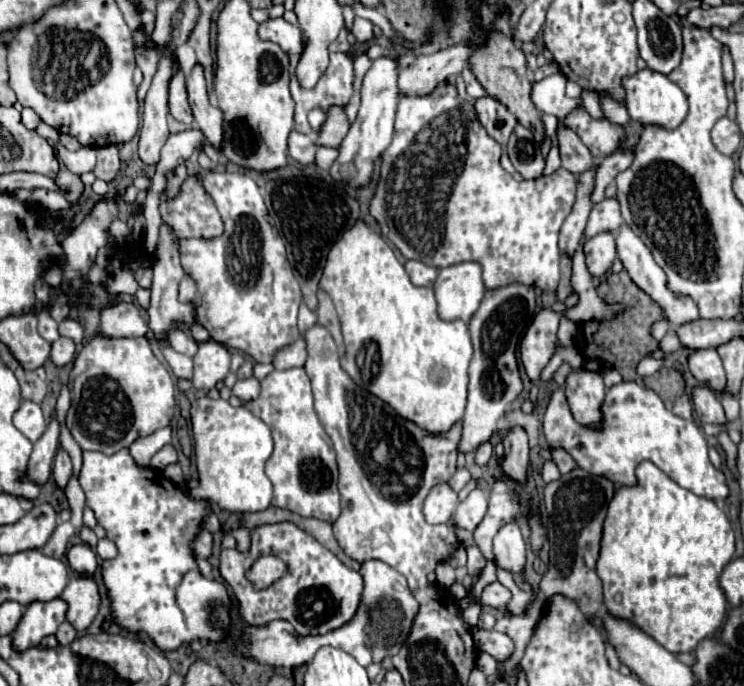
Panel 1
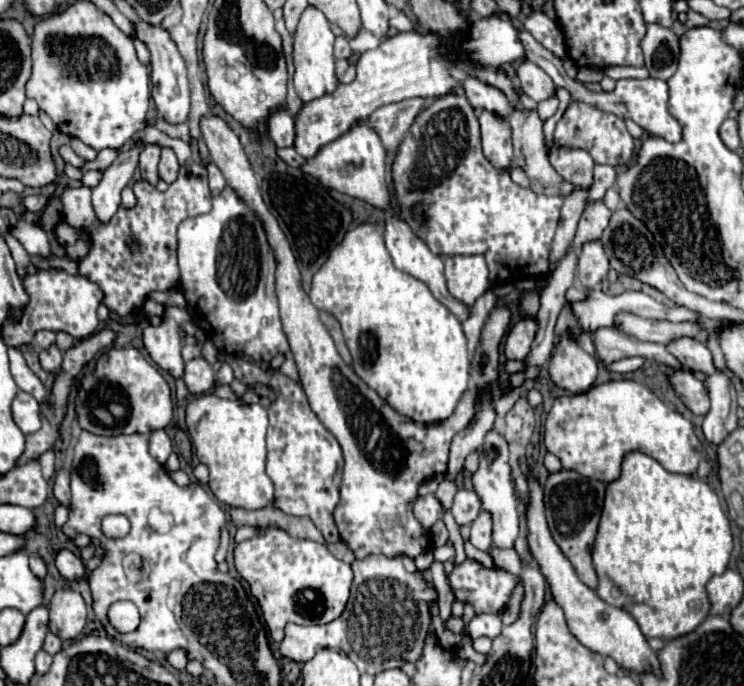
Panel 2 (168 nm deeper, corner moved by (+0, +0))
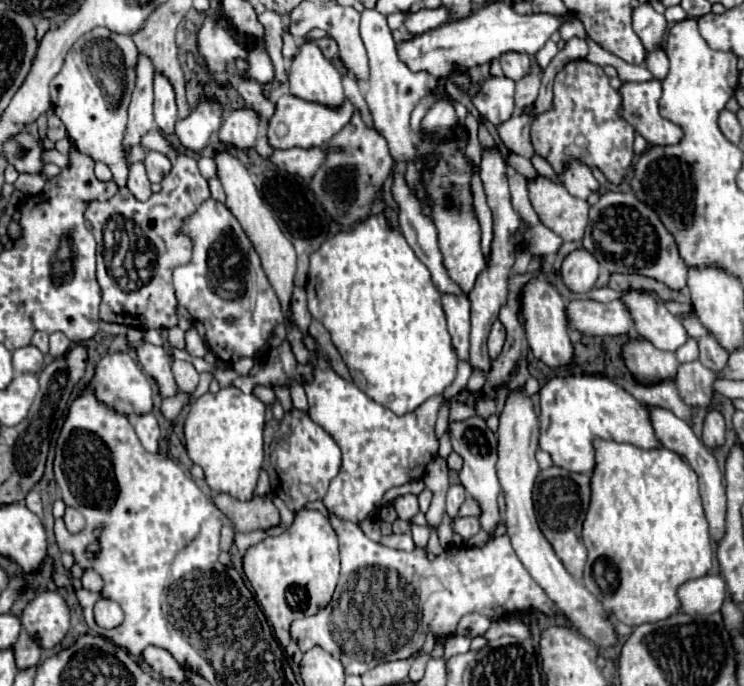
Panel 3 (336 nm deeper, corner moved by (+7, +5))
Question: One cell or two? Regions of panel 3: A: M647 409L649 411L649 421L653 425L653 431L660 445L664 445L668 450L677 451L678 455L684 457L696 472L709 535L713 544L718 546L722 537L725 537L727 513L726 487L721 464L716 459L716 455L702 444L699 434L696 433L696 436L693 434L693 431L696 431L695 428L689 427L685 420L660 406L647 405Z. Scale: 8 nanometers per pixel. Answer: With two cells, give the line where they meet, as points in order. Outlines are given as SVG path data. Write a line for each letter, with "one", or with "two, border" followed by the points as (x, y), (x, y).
A: one

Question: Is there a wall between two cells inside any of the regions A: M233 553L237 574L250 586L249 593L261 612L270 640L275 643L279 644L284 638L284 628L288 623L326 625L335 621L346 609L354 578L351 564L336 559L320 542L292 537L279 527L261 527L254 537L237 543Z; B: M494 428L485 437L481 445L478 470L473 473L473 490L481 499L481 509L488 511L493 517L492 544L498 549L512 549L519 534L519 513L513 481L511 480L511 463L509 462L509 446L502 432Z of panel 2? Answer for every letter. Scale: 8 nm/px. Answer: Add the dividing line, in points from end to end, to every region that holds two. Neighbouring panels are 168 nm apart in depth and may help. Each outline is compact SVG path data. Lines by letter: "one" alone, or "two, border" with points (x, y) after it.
A: one
B: one

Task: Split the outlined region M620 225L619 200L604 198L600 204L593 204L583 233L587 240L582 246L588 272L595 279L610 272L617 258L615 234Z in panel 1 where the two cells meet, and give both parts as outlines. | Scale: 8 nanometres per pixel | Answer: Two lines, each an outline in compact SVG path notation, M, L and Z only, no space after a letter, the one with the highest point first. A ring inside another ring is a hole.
M604 198L600 204L593 204L583 236L588 240L599 233L617 234L620 225L623 220L619 200Z
M599 233L586 240L582 246L588 272L593 278L598 279L610 272L617 258L615 234Z

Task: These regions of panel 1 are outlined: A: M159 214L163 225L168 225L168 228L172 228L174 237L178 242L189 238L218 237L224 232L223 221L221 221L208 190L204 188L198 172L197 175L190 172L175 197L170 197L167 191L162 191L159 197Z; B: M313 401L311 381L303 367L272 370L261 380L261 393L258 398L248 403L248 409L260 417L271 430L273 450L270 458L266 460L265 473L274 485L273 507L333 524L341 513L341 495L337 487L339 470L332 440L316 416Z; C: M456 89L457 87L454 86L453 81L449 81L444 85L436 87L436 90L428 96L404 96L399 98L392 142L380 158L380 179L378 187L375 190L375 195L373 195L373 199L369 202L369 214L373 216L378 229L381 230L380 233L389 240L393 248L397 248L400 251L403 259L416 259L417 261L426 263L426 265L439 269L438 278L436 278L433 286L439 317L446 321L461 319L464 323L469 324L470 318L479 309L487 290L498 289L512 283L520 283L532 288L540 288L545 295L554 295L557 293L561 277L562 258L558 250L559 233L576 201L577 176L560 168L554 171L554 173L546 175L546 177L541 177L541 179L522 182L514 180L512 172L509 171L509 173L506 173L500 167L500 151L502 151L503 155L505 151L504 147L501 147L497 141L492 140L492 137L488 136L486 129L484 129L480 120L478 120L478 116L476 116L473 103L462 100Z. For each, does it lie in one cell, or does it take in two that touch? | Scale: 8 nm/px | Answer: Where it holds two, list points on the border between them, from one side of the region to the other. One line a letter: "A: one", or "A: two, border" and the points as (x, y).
A: one
B: one
C: two, border (439, 270), (443, 266), (456, 262), (475, 260), (482, 269), (482, 282), (487, 289)

